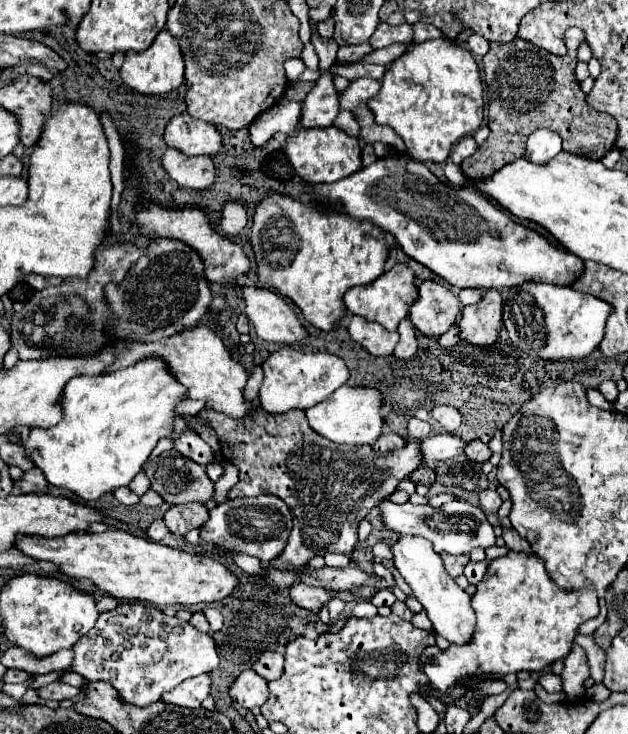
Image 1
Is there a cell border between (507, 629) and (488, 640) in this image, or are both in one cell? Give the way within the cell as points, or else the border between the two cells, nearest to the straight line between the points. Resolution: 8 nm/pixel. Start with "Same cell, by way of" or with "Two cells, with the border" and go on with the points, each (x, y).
Same cell, by way of (497, 635)

